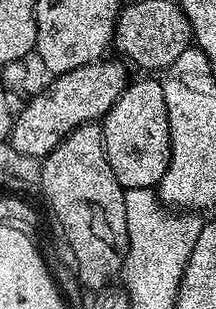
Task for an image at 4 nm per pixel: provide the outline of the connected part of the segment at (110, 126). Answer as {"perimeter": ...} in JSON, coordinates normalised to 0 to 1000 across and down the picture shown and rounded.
{"perimeter":[[[736,259],[625,262],[472,385],[491,515],[569,612],[718,615],[787,540],[787,385],[769,372],[759,278]]]}

